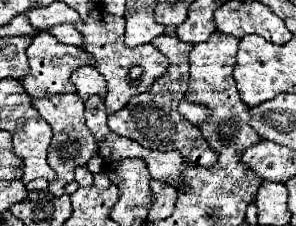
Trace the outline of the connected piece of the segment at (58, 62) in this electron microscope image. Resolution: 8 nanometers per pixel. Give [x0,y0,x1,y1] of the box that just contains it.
[22,32,92,98]

